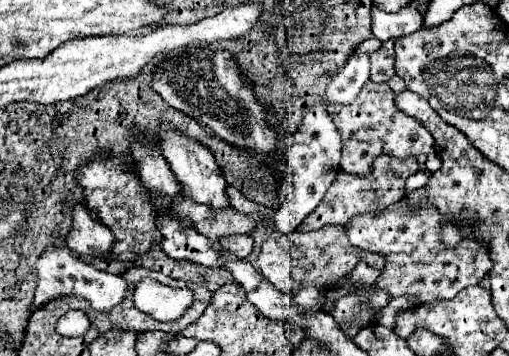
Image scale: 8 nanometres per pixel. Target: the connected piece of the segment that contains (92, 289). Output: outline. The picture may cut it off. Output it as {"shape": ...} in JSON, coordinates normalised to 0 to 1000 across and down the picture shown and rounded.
{"shape":[[[98,688],[83,705],[83,716],[75,722],[75,739],[71,739],[71,761],[75,761],[75,784],[79,784],[75,812],[71,812],[71,834],[67,834],[71,862],[83,862],[83,851],[94,851],[98,840],[118,840],[130,829],[165,834],[193,874],[216,874],[216,868],[224,868],[224,857],[240,851],[240,840],[251,817],[248,789],[240,789],[240,778],[220,772],[212,761],[196,761],[185,744],[157,733],[141,716],[145,711],[130,688],[122,688],[122,694]]]}

